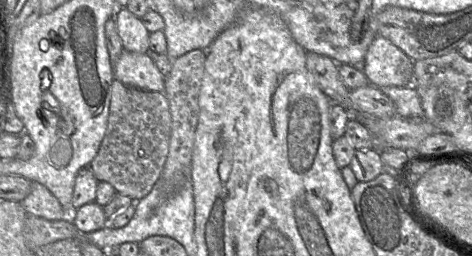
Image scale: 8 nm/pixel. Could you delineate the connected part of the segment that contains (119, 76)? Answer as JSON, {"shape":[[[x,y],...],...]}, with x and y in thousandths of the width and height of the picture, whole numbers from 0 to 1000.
{"shape":[[[261,191],[239,254],[246,313],[299,352],[347,359],[350,297],[309,207],[273,203]]]}

